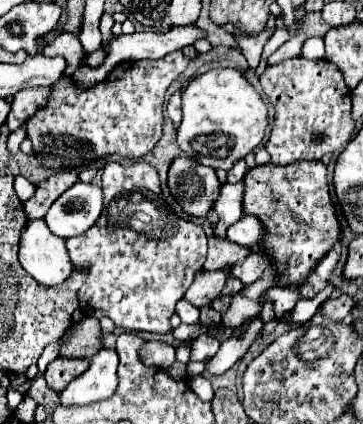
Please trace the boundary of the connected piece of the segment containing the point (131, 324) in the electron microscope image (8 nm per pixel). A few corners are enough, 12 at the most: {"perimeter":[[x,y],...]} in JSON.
{"perimeter":[[103,168],[101,218],[65,240],[79,306],[165,334],[207,236],[161,212],[157,170]]}

